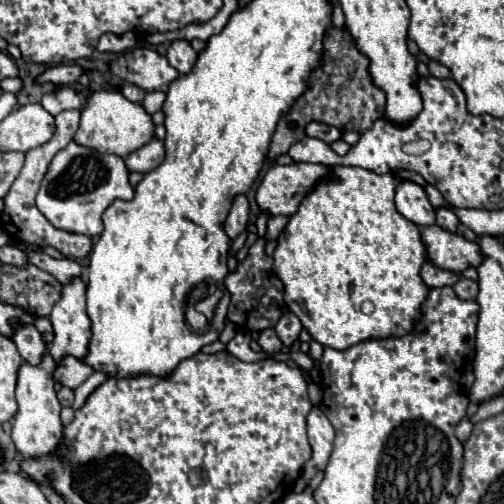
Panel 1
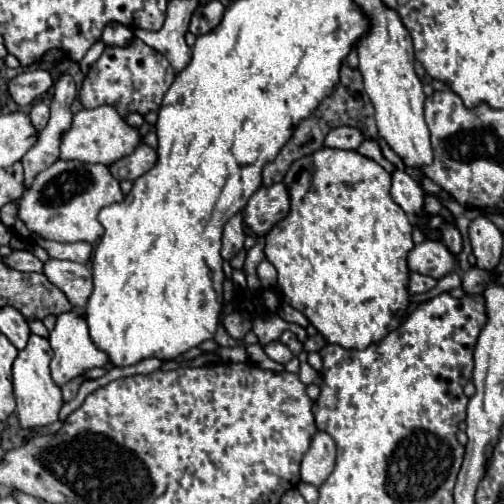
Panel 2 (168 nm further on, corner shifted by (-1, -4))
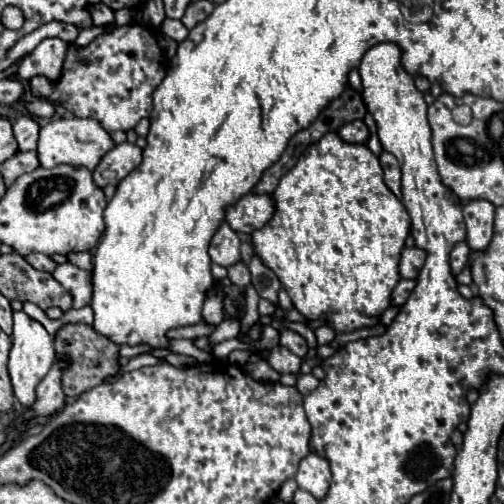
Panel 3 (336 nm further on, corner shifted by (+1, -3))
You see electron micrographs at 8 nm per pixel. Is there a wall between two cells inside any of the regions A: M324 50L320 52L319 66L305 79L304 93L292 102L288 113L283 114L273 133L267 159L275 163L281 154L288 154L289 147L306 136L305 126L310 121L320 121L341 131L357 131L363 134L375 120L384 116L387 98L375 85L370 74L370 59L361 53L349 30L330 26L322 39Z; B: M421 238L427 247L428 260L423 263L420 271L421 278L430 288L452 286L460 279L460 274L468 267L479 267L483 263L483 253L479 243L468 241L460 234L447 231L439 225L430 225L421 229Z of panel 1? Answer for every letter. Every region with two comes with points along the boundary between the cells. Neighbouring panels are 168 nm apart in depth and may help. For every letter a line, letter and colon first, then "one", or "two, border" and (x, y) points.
A: one
B: two, border (428, 260), (435, 265), (453, 270), (459, 274)

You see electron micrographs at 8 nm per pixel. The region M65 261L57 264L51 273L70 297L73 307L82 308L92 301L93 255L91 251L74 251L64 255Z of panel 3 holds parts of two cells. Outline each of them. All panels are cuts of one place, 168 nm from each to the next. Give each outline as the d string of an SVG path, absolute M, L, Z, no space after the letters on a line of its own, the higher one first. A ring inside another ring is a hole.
M74 251L64 255L65 259L71 264L82 268L83 270L91 271L93 269L93 255L91 251Z
M65 260L63 263L57 264L56 269L51 274L70 294L74 308L90 305L93 293L91 271L78 268Z

